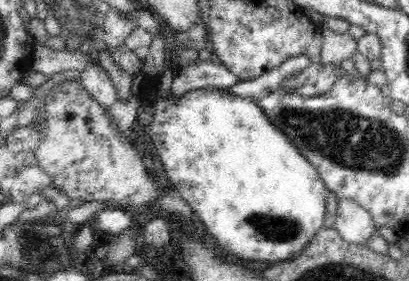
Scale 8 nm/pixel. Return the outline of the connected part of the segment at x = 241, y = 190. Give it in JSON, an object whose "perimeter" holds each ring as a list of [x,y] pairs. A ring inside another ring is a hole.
{"perimeter":[[[152,82],[148,84],[146,92],[150,92],[150,96],[156,100],[154,106],[154,120],[151,123],[151,133],[148,134],[147,142],[151,145],[156,159],[162,158],[159,162],[165,171],[165,178],[170,178],[168,181],[172,184],[172,190],[180,194],[180,198],[188,203],[192,212],[198,216],[198,221],[201,222],[205,228],[206,234],[210,234],[218,243],[220,248],[224,248],[228,254],[235,258],[254,260],[254,262],[280,262],[280,260],[290,260],[299,252],[302,252],[306,245],[320,232],[324,224],[324,211],[326,210],[326,203],[330,191],[326,188],[323,180],[320,179],[319,173],[311,166],[308,159],[304,158],[303,153],[295,147],[295,144],[288,137],[280,132],[275,125],[267,119],[267,115],[263,109],[259,107],[251,99],[251,97],[239,97],[222,89],[198,89],[189,92],[187,95],[181,97],[166,96],[162,100],[156,98],[156,90],[152,86]]]}

